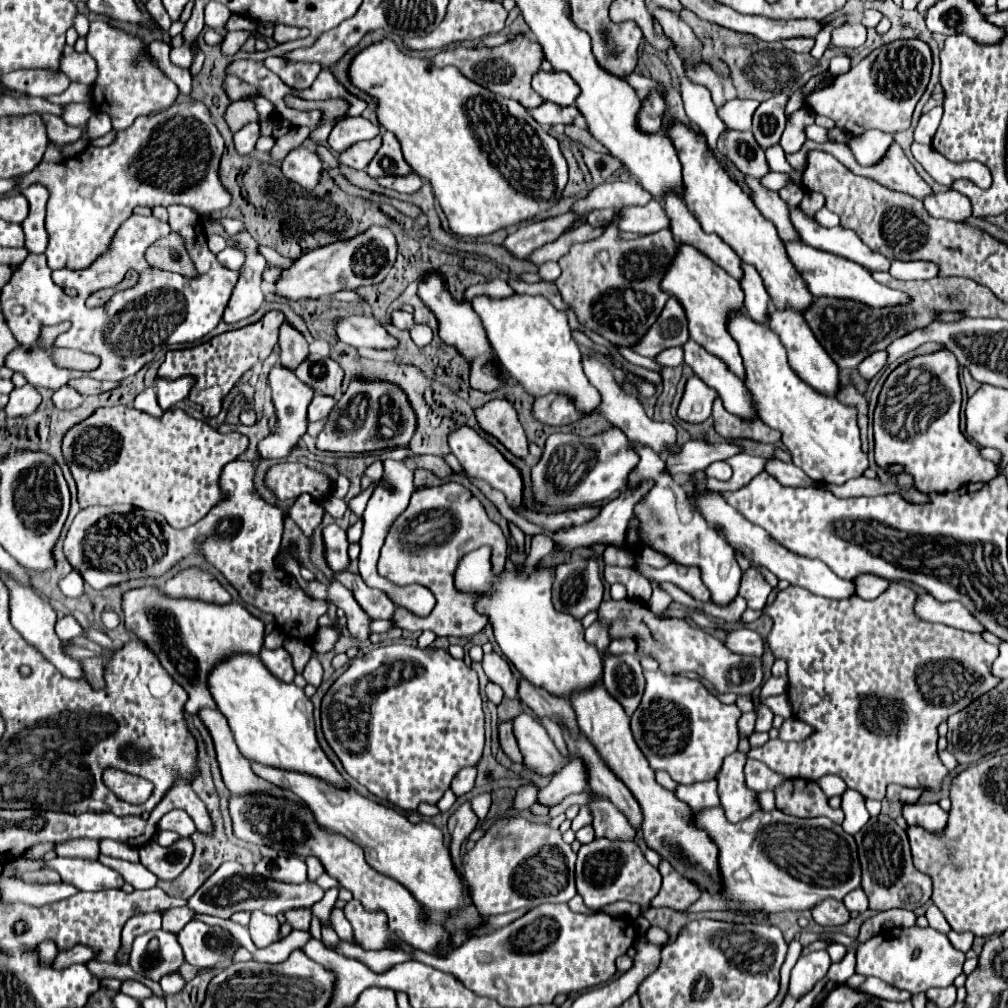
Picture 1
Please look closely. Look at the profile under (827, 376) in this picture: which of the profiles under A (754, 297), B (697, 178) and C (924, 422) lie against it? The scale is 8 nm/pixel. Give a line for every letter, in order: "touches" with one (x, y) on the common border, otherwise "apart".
A: touches (767, 312)
B: touches (785, 306)
C: apart

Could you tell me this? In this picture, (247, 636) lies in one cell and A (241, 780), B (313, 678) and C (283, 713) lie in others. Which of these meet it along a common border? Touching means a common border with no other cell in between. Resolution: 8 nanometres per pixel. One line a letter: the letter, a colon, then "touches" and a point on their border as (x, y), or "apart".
A: touches (206, 707)
B: apart
C: touches (217, 663)

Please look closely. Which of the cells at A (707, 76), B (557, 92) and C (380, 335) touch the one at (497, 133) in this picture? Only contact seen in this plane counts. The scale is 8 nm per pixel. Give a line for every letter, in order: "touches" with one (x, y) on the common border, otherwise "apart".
A: apart
B: apart
C: apart

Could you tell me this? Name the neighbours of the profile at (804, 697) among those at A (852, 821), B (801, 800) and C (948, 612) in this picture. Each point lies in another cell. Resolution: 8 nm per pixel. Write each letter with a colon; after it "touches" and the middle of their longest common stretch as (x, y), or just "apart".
A: touches (858, 792)
B: touches (801, 777)
C: touches (939, 622)

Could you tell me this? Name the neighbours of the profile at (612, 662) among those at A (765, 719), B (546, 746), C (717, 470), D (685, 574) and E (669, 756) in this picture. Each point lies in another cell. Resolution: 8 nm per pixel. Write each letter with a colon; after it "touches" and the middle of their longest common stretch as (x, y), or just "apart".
A: apart
B: apart
C: apart
D: apart
E: touches (642, 693)

